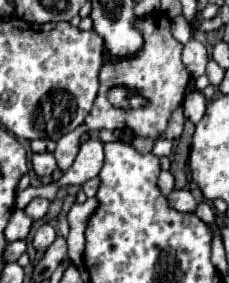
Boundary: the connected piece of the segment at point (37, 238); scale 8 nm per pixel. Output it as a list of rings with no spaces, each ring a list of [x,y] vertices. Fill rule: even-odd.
[[[44,223],[44,225],[40,225],[40,227],[36,229],[32,245],[34,245],[34,249],[36,249],[38,253],[44,253],[44,251],[52,245],[54,239],[56,239],[56,231],[54,231],[48,223]]]

